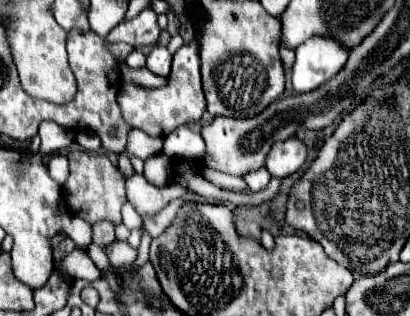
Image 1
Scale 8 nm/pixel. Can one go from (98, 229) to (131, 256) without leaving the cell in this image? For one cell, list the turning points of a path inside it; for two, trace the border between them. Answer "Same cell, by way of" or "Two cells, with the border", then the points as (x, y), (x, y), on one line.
Two cells, with the border (105, 250), (109, 244), (112, 244), (117, 240)

